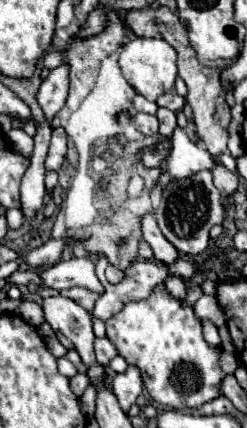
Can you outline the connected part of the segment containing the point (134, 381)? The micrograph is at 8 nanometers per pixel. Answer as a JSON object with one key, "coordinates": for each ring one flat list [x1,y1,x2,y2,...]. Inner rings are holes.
{"coordinates":[[133,364,127,366,125,372,117,374,113,384,113,394,117,396,121,408,127,412,131,408,131,404,135,404,137,396,143,392,143,378,141,378,141,370]]}

